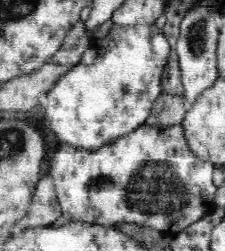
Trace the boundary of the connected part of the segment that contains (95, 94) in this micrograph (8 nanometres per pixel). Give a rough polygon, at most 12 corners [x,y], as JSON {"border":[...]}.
{"border":[[113,26],[43,99],[87,149],[146,123],[169,53],[162,29]]}

